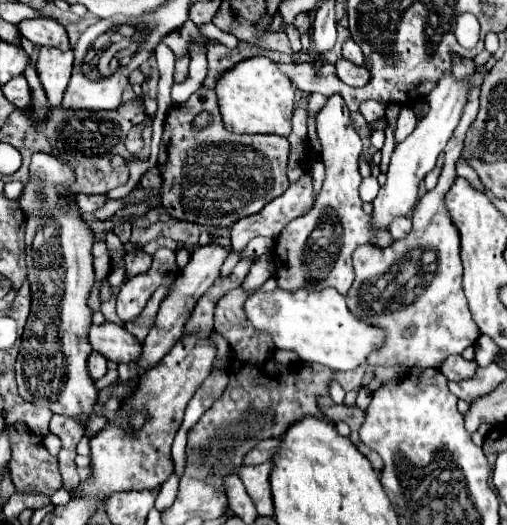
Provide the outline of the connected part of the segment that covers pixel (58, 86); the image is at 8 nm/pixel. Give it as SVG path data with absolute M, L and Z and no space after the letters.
M40 47L36 73L40 77L48 103L52 107L60 107L62 95L68 87L72 73L72 51L60 51L56 47Z

